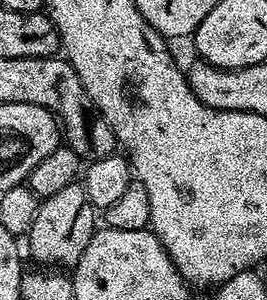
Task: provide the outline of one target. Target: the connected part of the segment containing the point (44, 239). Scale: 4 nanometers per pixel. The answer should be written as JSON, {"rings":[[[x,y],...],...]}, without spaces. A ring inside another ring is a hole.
{"rings":[[[78,181],[68,185],[68,189],[60,189],[60,193],[41,200],[28,232],[30,255],[38,262],[35,264],[45,265],[50,269],[74,268],[84,249],[88,249],[88,241],[92,241],[94,236],[94,215],[96,209],[88,201],[88,193]]]}

